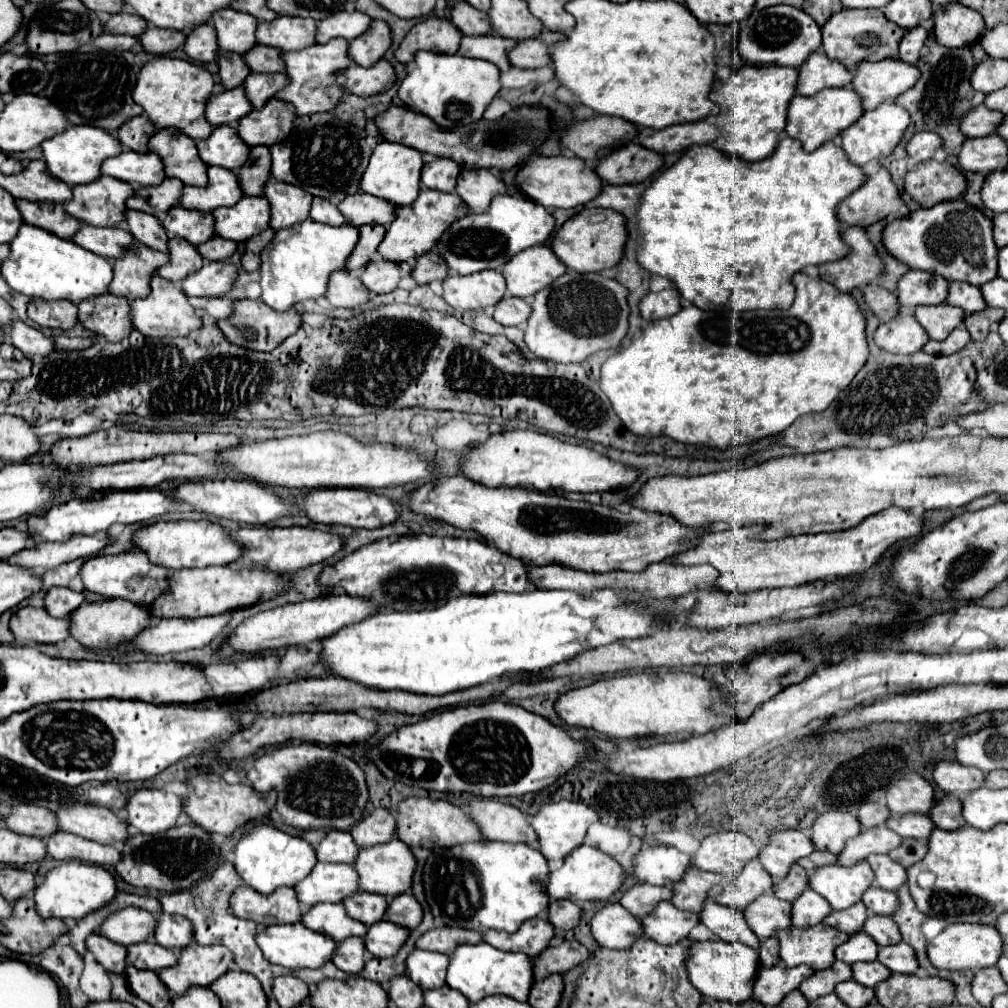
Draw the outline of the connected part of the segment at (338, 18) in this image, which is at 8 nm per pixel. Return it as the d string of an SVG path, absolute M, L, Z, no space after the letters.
M340 11L334 13L322 21L318 21L318 29L316 29L316 43L326 43L334 37L342 37L346 41L356 39L358 35L362 35L368 25L370 25L370 17L360 13L360 11Z

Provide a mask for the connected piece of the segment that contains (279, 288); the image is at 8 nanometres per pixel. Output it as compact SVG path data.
M306 219L300 227L292 225L274 233L274 239L260 253L260 287L262 301L276 311L286 311L304 299L318 299L326 291L332 271L344 269L348 255L358 241L358 227L340 225L330 227Z

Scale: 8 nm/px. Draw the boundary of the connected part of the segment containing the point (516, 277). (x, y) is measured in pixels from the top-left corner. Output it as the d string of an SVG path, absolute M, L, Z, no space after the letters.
M548 245L528 247L502 267L510 295L522 299L536 295L540 289L548 287L556 277L564 273L564 265L560 265Z

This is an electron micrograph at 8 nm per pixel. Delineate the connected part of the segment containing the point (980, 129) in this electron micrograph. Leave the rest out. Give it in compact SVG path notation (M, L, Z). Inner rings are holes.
M978 105L978 109L970 109L962 121L960 121L960 131L966 137L984 137L990 135L1000 121L1004 119L1004 113L992 111L986 105Z

